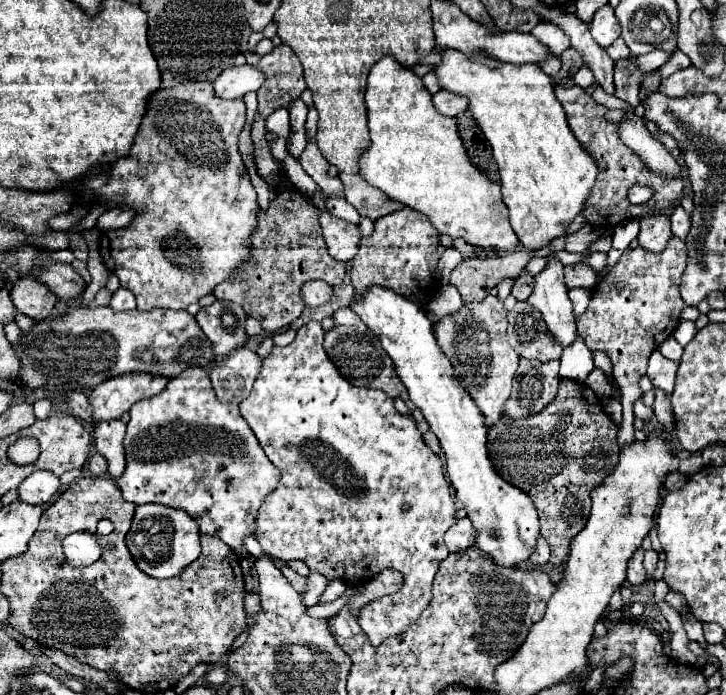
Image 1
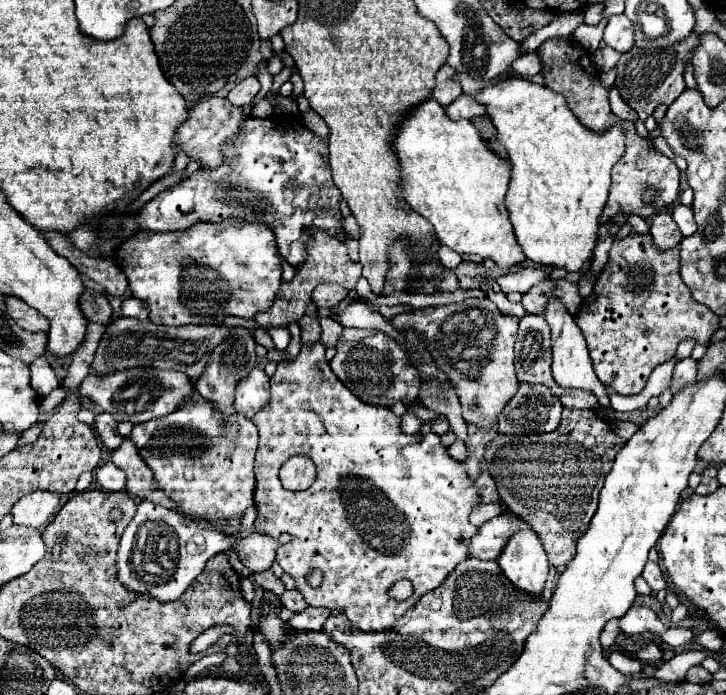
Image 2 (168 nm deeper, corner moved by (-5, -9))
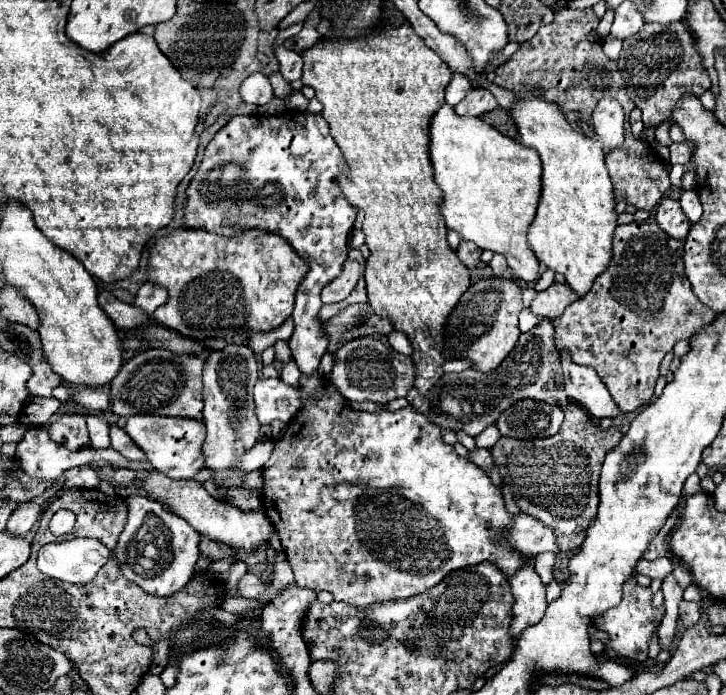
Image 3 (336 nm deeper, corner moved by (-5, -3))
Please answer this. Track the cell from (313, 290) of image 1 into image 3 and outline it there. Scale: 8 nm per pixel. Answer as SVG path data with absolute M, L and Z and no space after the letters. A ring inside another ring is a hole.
M346 261L342 267L342 273L332 279L324 289L322 289L322 301L324 303L338 303L350 295L350 291L356 287L360 279L360 265L358 261Z

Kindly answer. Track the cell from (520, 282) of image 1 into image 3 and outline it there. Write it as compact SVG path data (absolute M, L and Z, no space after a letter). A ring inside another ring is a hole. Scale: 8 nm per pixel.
M552 283L546 291L538 291L532 305L530 305L530 311L538 317L546 317L546 319L556 319L564 313L564 309L574 303L578 297L578 293L574 293L570 289L568 283L560 285L560 283Z

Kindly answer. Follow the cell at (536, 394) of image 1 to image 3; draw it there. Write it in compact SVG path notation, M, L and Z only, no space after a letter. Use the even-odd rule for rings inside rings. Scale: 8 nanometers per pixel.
M522 399L512 407L502 411L496 421L500 435L514 439L532 439L532 437L550 437L558 433L564 421L564 413L558 405L544 401Z

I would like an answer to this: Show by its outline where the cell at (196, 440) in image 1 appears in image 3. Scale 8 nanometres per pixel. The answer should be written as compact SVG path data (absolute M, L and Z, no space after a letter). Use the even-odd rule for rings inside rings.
M134 415L126 421L124 431L146 453L152 467L162 471L170 479L194 479L206 467L206 459L202 455L206 425L202 419L196 421L196 419L186 419L186 417Z

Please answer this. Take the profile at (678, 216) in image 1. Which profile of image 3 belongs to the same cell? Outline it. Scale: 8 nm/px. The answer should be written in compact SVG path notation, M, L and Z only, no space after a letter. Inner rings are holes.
M694 189L682 193L682 197L680 197L680 207L682 207L682 211L684 211L684 215L688 217L690 223L700 221L700 217L702 217L702 205L700 205L698 193L696 193Z

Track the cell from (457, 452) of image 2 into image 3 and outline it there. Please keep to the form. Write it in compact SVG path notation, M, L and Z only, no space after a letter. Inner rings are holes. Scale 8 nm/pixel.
M476 447L474 451L468 451L468 459L470 459L472 463L478 463L478 467L482 467L482 469L492 477L492 483L494 483L494 485L498 485L498 487L502 485L500 475L498 475L498 471L496 471L496 467L494 467L494 461L492 461L492 455L490 455L488 449Z

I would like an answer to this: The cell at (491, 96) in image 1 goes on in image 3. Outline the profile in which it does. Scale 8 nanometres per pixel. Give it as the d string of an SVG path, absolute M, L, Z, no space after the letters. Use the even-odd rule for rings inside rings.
M532 89L526 97L516 95L508 109L518 127L520 143L536 149L542 159L542 193L536 217L528 227L528 245L540 263L566 275L566 283L582 297L610 261L612 235L618 223L604 159L610 149L624 143L624 111L616 99L604 97L591 116L594 135L582 135L570 127L558 103L542 97Z

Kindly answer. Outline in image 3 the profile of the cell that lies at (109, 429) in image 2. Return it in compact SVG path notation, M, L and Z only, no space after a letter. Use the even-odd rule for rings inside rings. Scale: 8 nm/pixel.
M110 425L110 439L112 439L112 447L120 451L126 459L146 461L146 455L142 453L142 449L138 449L138 445L130 437L126 437L126 431L120 429L118 425Z

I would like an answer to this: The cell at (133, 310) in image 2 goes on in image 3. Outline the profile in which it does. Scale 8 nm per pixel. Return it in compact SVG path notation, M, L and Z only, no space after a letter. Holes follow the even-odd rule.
M144 283L138 289L136 299L134 299L134 305L140 307L142 311L146 311L148 315L152 315L154 309L162 303L166 303L166 291L162 287L156 287L156 285L150 285L150 283Z

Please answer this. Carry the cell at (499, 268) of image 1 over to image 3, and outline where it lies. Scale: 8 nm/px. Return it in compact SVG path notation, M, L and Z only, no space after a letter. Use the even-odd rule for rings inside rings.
M462 241L460 247L458 247L458 251L456 251L456 255L458 255L458 259L460 259L468 269L476 269L478 263L480 263L480 255L482 255L482 251L480 251L474 243L466 243L466 241Z

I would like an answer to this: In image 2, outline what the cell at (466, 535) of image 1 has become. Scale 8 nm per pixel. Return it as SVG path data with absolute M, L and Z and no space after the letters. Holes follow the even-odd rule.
M506 513L486 521L470 541L470 557L496 561L506 547L506 539L514 535L514 531L520 531L520 523L522 521L514 521L512 515Z

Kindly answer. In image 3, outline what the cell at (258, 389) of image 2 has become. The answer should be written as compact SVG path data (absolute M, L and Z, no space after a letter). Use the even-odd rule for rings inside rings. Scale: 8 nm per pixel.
M260 377L254 385L256 415L262 425L270 425L274 419L288 423L298 411L300 397L298 391L286 385L282 379Z

